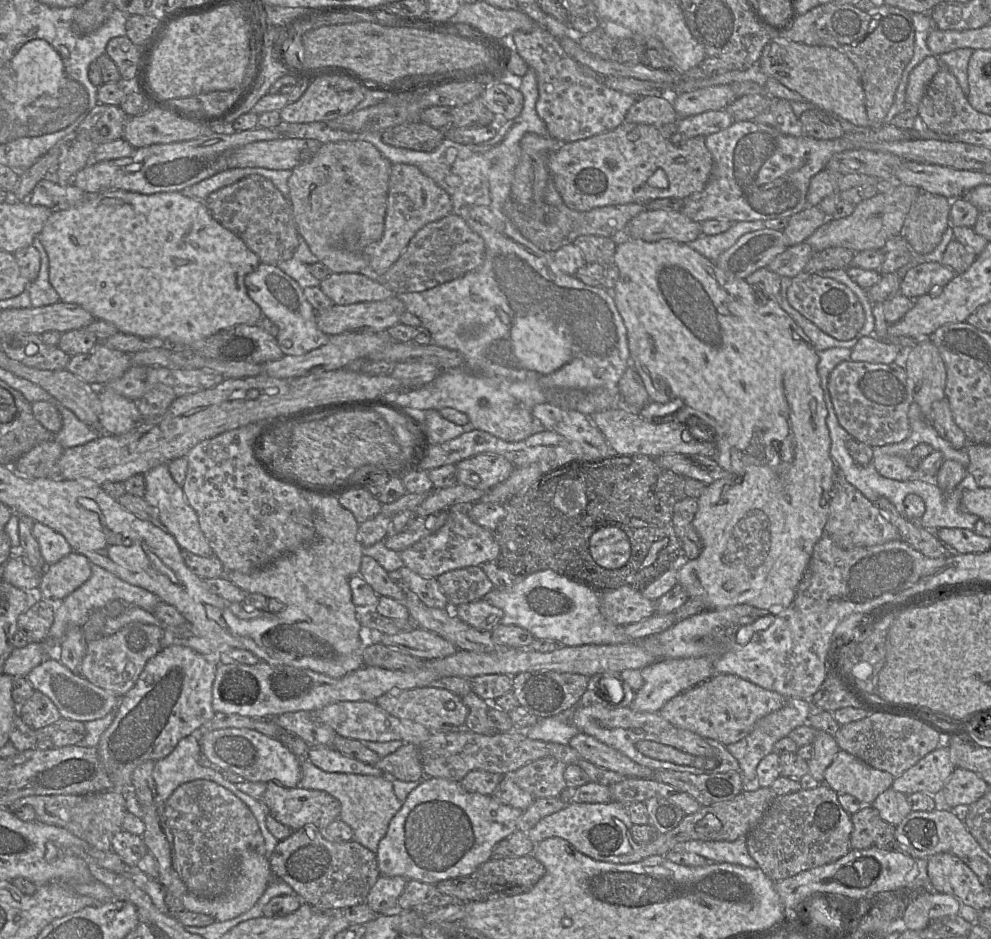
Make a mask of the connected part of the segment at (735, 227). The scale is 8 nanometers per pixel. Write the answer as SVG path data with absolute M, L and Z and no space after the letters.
M763 220L736 222L726 232L716 235L702 234L687 245L714 262L721 253L731 248L741 236L764 228L766 226Z

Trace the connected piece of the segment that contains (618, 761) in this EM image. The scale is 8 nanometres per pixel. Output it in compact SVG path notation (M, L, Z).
M579 732L571 738L569 746L585 760L598 767L617 772L625 778L652 778L654 770L634 762L616 749L585 733Z

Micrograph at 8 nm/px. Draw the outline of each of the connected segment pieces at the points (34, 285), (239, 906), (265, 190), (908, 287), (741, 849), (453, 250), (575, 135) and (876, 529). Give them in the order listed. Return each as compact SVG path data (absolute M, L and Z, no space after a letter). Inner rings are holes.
M36 237L32 245L40 253L40 270L37 278L28 284L31 308L52 305L60 301L60 297L49 281L49 259L46 250Z
M255 852L244 853L236 867L236 873L228 889L220 896L204 898L187 892L183 898L186 911L201 913L213 917L216 921L227 921L251 909L272 881L272 871L266 856Z
M251 175L211 193L205 199L212 217L241 238L261 263L277 265L291 259L299 246L291 202L268 179Z
M941 262L920 263L907 271L901 281L900 292L914 300L945 286L955 275L951 268Z
M747 836L734 841L691 840L678 843L672 850L676 852L693 852L705 857L709 863L731 863L749 868L757 868L756 861L750 856Z
M452 212L428 223L414 235L398 260L382 275L382 283L394 294L423 292L477 269L483 264L485 255L483 238Z
M536 26L530 32L516 31L509 42L537 74L539 98L536 110L550 137L561 143L578 141L613 130L625 122L626 114L637 97L606 87L599 79L599 74L571 58L561 47L559 40L544 28Z
M840 477L836 478L834 485L824 534L831 537L838 546L845 549L875 546L901 539L898 529L886 519L876 504Z

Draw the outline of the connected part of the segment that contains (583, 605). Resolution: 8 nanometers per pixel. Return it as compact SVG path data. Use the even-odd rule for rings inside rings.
M542 570L518 579L508 589L494 588L483 597L483 600L503 611L501 624L520 626L537 639L554 640L561 646L630 642L624 626L610 623L601 614L600 593L552 570Z

